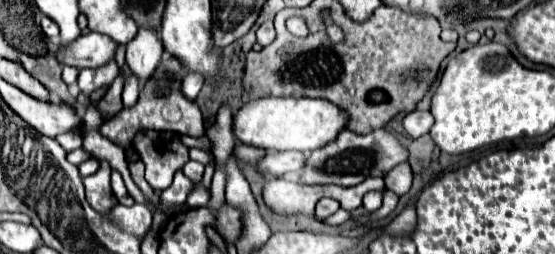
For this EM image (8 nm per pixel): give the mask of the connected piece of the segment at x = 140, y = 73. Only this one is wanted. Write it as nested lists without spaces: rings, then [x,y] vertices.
[[[140,26],[134,40],[126,44],[126,62],[142,82],[146,82],[146,78],[158,66],[162,54],[164,54],[164,46],[160,34],[152,28]]]

